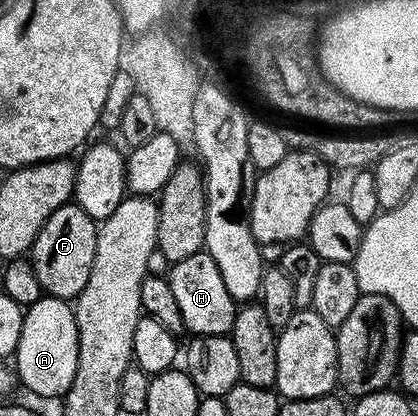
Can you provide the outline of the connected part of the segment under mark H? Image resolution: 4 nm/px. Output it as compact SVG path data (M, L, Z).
M200 252L179 260L168 267L167 277L171 284L171 292L175 292L175 300L179 304L179 312L183 315L183 324L190 335L216 334L228 335L233 329L233 321L239 306L234 302L231 292L223 284L223 275L215 260L207 253Z

